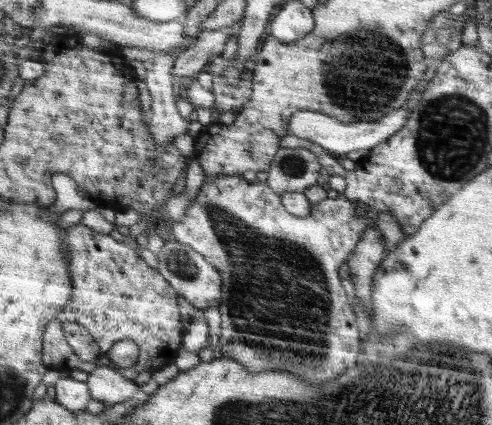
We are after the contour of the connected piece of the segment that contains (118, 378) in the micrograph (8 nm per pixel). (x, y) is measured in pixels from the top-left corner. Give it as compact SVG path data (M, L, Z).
M102 362L95 367L85 383L89 385L93 399L102 402L104 408L129 400L141 388L135 381L123 377L117 367L108 362Z

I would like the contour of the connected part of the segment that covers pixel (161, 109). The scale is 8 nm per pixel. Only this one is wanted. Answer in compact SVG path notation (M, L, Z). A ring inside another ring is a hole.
M120 46L118 49L124 58L140 60L147 70L146 77L143 81L146 82L148 92L152 96L152 108L149 115L149 123L153 144L158 149L164 149L172 144L179 134L188 134L190 123L184 121L184 118L182 118L177 110L175 95L173 94L173 79L171 78L174 61L176 61L178 54L181 54L180 49L184 50L184 46L180 46L180 48L178 48L178 50L174 50L174 52L165 52L162 50L151 51L142 47L124 46Z

